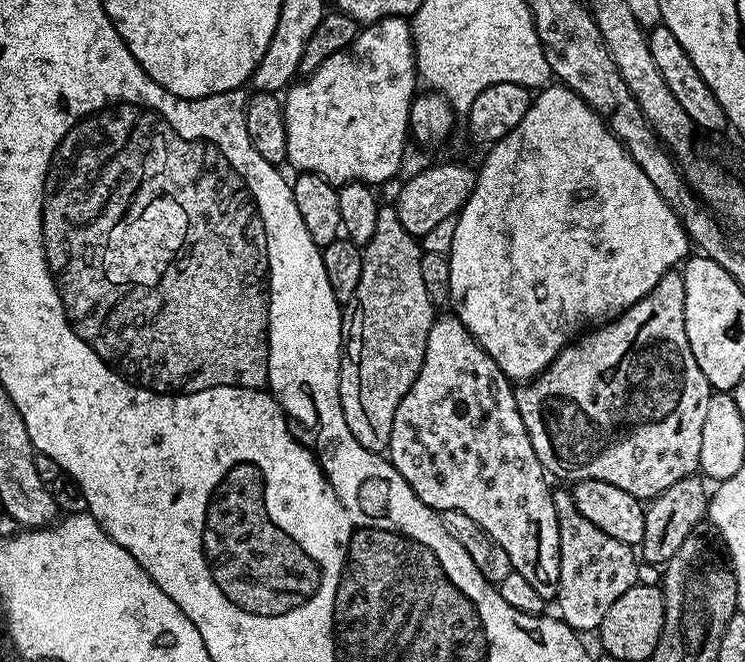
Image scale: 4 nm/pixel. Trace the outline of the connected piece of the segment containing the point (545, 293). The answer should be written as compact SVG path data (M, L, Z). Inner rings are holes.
M552 82L535 93L530 110L522 117L522 122L510 130L497 144L487 149L484 161L478 164L476 185L470 198L456 216L456 229L451 252L447 253L450 266L450 308L470 330L470 334L498 362L504 375L513 382L527 382L537 376L557 354L589 330L595 330L605 324L617 320L627 308L634 306L667 272L673 271L689 255L690 241L684 223L674 214L674 210L654 190L650 178L642 174L642 166L630 158L630 154L622 146L622 142L608 128L607 122L588 105L582 97L574 94L567 86Z

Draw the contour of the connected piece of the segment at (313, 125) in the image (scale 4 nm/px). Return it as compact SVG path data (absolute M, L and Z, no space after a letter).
M387 16L361 27L347 52L330 54L318 70L307 73L303 79L301 84L293 83L293 88L289 87L282 96L287 163L300 172L318 174L337 186L353 182L381 186L388 179L399 177L406 155L404 143L410 140L411 104L418 92L411 23L402 16Z

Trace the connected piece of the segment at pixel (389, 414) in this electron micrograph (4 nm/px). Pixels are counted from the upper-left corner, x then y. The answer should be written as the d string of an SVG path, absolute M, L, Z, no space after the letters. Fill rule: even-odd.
M381 207L378 230L374 230L374 238L363 245L362 251L362 278L354 297L356 309L352 312L352 321L349 319L346 324L346 343L340 361L340 401L346 414L346 426L350 426L350 434L354 434L354 438L358 438L366 450L384 454L390 446L390 430L394 426L398 402L402 402L410 386L414 386L414 378L418 378L418 370L426 354L426 337L430 335L430 326L435 322L438 312L422 283L421 241L410 235L406 226L402 226L395 207Z

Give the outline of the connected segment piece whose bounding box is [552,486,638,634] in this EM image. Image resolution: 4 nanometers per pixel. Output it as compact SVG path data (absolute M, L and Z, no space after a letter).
M557 487L552 493L552 501L560 531L560 581L554 604L560 607L559 619L569 624L577 634L595 633L610 606L614 606L614 602L637 583L638 556L633 545L610 538L606 530L598 530L594 522L580 514L567 487Z

